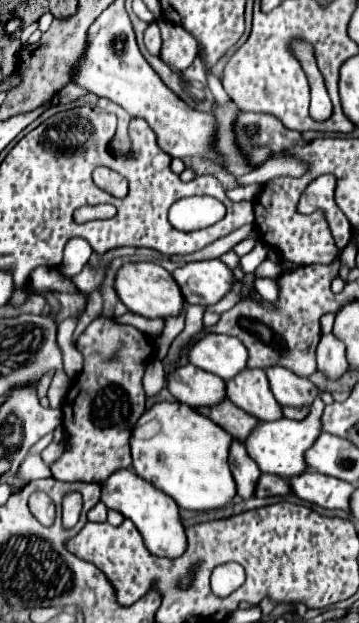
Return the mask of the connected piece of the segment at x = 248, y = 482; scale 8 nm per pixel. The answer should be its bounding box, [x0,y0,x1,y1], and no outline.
[230,439,260,499]

